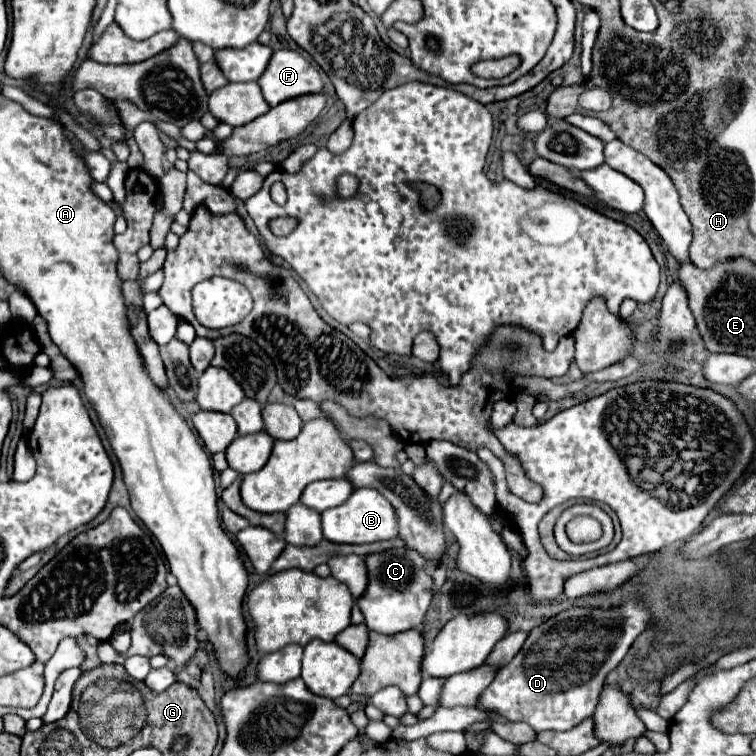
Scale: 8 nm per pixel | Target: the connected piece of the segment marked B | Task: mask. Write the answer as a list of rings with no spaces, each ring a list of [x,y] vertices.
[[[356,489],[344,505],[332,507],[322,513],[322,529],[324,537],[334,543],[354,543],[356,537],[358,543],[372,543],[398,537],[398,519],[396,511],[388,503],[388,499],[384,499],[384,495],[372,489]]]

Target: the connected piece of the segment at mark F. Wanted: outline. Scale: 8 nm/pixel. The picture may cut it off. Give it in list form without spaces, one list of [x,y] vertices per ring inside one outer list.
[[[290,49],[274,51],[268,69],[258,79],[258,83],[270,107],[276,107],[278,103],[300,95],[322,91],[319,67]]]

